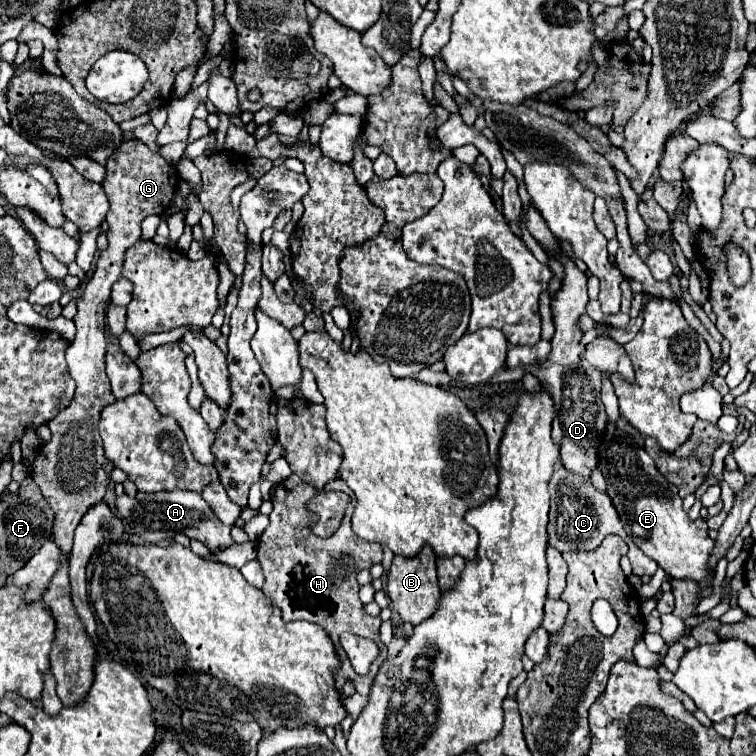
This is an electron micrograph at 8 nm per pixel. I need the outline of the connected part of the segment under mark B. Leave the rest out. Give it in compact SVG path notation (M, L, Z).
M424 545L416 557L394 557L392 567L388 571L388 581L386 581L386 591L392 601L392 609L396 609L402 617L402 621L418 625L420 621L428 619L440 599L440 587L438 587L438 577L436 577L436 555L434 551Z

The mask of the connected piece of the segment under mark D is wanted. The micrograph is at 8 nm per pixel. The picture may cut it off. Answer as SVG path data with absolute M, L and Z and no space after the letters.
M530 205L524 211L524 225L530 231L530 235L538 241L538 245L548 255L554 255L564 265L562 287L552 297L552 305L550 305L552 315L554 315L554 327L556 327L556 333L550 339L550 345L552 345L550 355L540 365L538 363L530 365L528 371L534 373L544 387L548 387L548 391L554 399L556 415L554 415L554 423L552 423L552 439L556 443L560 443L562 465L572 473L590 477L590 471L596 469L596 465L598 465L596 449L600 445L600 437L606 427L606 411L600 401L600 385L602 385L600 371L596 371L596 367L592 367L584 359L584 345L580 345L580 339L582 339L580 317L586 313L588 277L574 265L574 261L570 257L562 255L560 241L552 235L552 231L548 231L548 225L544 223L544 219L540 219L540 211L536 211L536 207Z

